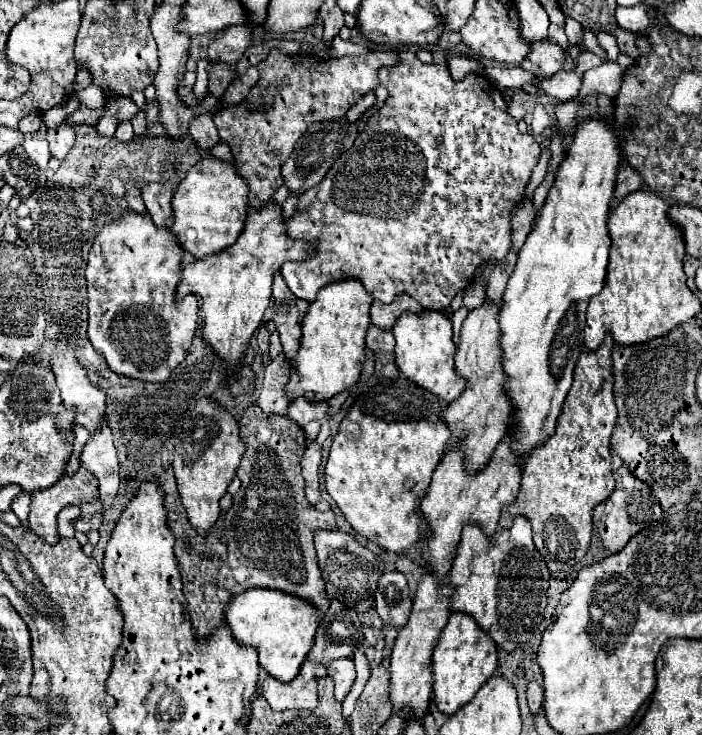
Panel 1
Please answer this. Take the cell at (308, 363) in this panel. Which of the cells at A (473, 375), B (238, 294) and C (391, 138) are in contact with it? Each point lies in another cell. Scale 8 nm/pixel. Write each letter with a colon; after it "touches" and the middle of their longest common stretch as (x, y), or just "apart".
A: apart
B: apart
C: touches (344, 278)

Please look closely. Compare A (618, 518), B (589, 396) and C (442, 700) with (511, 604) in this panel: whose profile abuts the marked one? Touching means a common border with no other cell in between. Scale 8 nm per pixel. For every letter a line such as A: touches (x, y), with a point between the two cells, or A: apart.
A: apart
B: touches (532, 537)
C: touches (479, 626)

